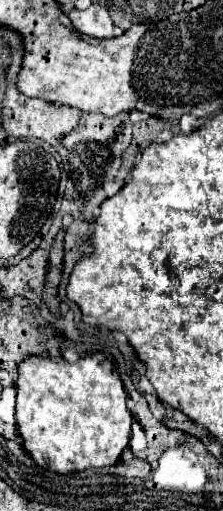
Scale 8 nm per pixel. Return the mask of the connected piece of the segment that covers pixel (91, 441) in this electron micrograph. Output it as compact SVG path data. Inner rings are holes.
M100 353L86 355L86 359L76 363L68 363L64 359L54 363L44 357L28 357L20 365L16 379L16 425L26 453L38 467L68 475L90 467L114 465L130 443L132 415L126 409L126 393L114 363L104 359Z

